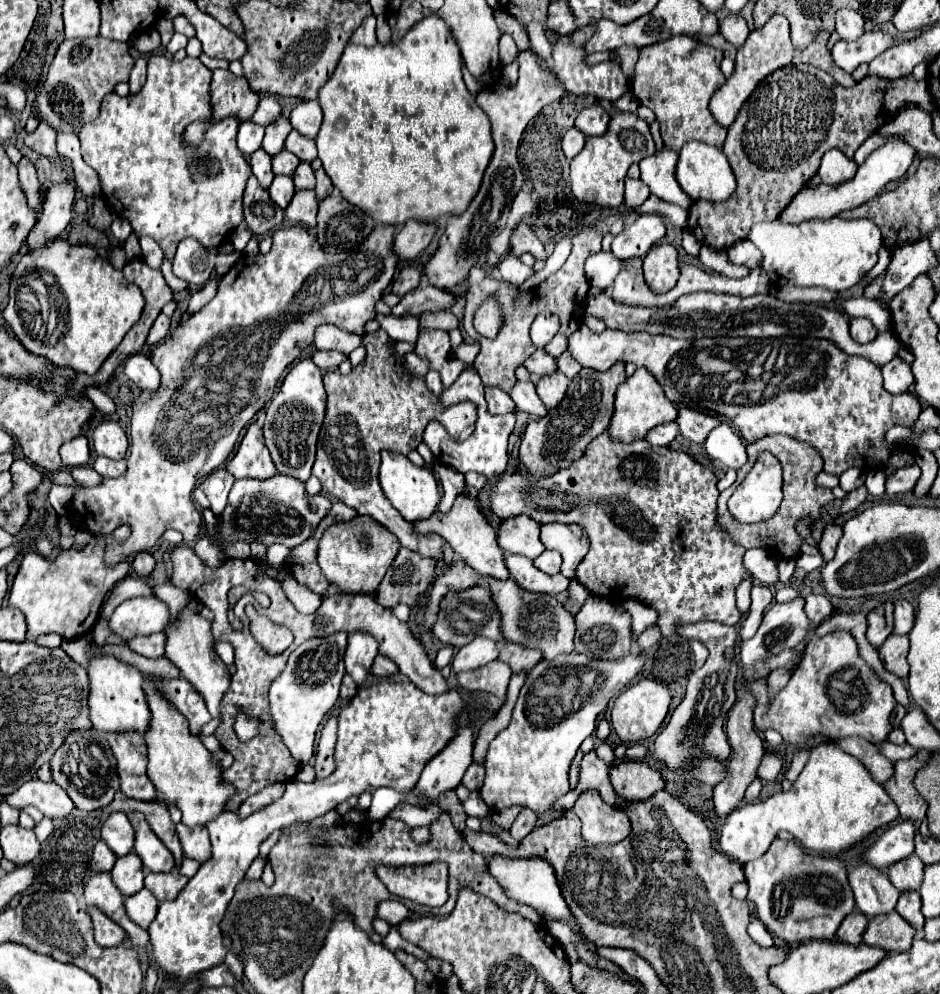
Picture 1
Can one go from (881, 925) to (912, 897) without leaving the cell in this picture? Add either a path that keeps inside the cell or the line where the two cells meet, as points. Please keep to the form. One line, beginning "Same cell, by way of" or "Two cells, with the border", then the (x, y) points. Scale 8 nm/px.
Two cells, with the border (895, 911), (898, 914), (900, 914), (900, 916), (902, 916), (902, 918), (904, 918), (906, 922), (909, 922), (916, 929), (916, 934)

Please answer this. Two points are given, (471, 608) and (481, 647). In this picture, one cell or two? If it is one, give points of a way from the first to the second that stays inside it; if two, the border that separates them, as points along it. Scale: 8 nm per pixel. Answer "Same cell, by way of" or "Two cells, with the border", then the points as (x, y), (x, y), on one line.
Two cells, with the border (456, 650), (460, 649), (461, 647), (464, 647), (466, 644), (469, 644), (478, 636), (485, 636), (490, 640), (500, 643)

